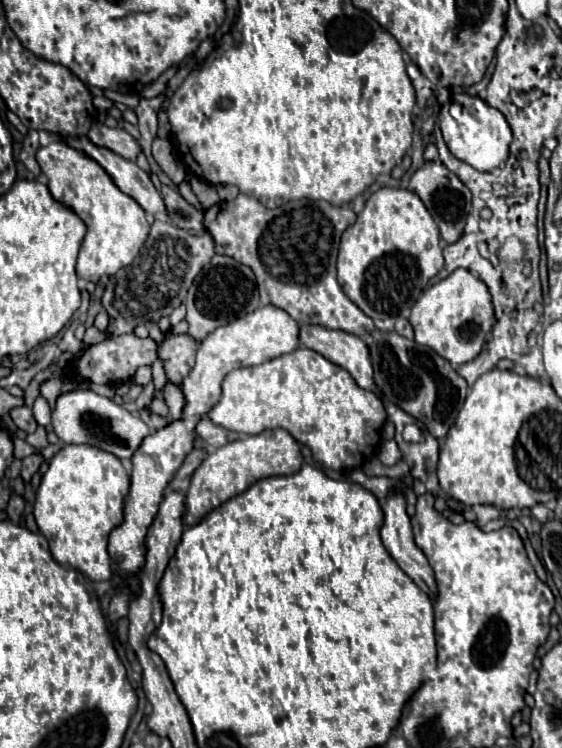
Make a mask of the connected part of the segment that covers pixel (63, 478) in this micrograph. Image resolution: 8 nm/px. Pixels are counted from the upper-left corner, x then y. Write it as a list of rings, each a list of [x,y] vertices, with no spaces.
[[[68,444],[54,454],[36,492],[34,518],[56,562],[80,570],[90,580],[112,578],[112,560],[106,550],[108,534],[122,522],[122,506],[128,488],[130,478],[120,458],[102,448]]]

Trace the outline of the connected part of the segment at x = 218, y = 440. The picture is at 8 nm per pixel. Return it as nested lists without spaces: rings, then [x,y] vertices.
[[[202,418],[202,420],[198,422],[198,426],[196,426],[196,432],[198,432],[200,438],[204,438],[208,444],[212,444],[212,446],[216,446],[216,448],[224,446],[230,438],[232,438],[232,440],[236,438],[234,432],[230,434],[230,430],[214,424],[210,418]]]

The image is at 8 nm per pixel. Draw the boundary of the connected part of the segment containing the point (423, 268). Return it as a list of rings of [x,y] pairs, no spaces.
[[[406,188],[376,190],[356,222],[348,226],[338,250],[338,284],[344,294],[370,318],[410,316],[410,308],[442,266],[440,232],[416,194]]]

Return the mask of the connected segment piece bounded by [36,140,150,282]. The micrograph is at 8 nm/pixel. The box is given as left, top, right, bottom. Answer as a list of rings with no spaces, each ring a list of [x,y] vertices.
[[[64,140],[42,146],[36,154],[36,160],[42,172],[48,176],[48,188],[52,196],[72,208],[88,228],[76,264],[78,276],[98,282],[102,276],[112,276],[120,268],[132,264],[150,232],[150,224],[140,204],[120,192],[100,164],[96,164],[82,150],[68,146]]]

